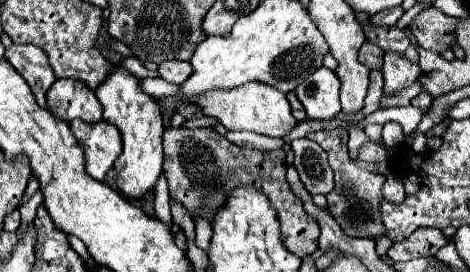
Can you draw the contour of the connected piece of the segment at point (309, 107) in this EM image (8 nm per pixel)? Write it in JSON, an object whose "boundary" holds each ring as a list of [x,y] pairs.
{"boundary":[[[320,67],[296,87],[296,95],[312,119],[334,119],[340,107],[340,81],[334,71]]]}

